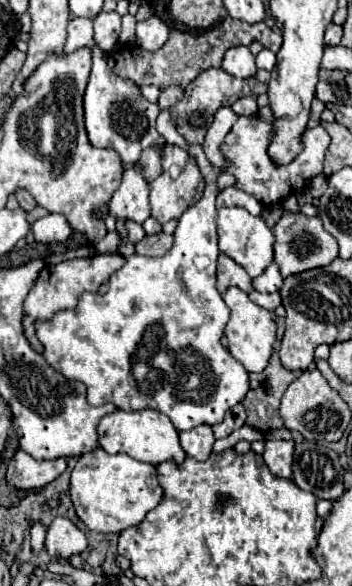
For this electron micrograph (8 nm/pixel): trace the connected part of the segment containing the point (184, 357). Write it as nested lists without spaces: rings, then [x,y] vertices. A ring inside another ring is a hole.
[[[161,110],[156,120],[156,129],[166,139],[167,143],[179,145],[179,147],[183,147],[190,155],[193,155],[193,157],[197,159],[201,171],[203,171],[203,177],[205,177],[205,193],[203,193],[203,199],[201,199],[199,203],[195,203],[193,207],[189,207],[189,209],[179,217],[179,225],[177,225],[177,229],[175,229],[175,243],[173,243],[171,251],[169,251],[167,255],[163,255],[163,257],[141,257],[141,255],[131,255],[131,257],[127,259],[127,263],[125,263],[119,271],[115,271],[115,273],[111,275],[109,291],[107,291],[105,295],[99,295],[99,293],[83,293],[83,295],[79,297],[79,303],[77,303],[75,309],[59,311],[59,313],[55,313],[55,317],[53,317],[51,321],[37,321],[35,325],[37,325],[37,337],[39,337],[39,341],[45,345],[45,353],[43,353],[43,355],[45,355],[47,363],[49,363],[51,367],[55,367],[57,371],[61,371],[67,379],[75,379],[75,381],[85,383],[85,385],[87,385],[87,401],[89,401],[91,405],[103,405],[103,403],[111,401],[111,403],[115,403],[119,409],[131,411],[131,399],[139,393],[137,381],[135,381],[135,377],[133,377],[133,357],[137,357],[137,355],[141,357],[141,353],[145,353],[149,367],[155,367],[155,369],[159,369],[159,373],[161,373],[161,379],[159,379],[159,381],[161,381],[161,387],[155,387],[153,393],[147,395],[149,399],[145,399],[143,405],[145,405],[145,407],[151,407],[151,409],[157,409],[157,411],[161,411],[163,415],[167,415],[167,417],[173,421],[173,425],[175,425],[177,431],[189,431],[189,429],[193,429],[193,427],[197,427],[197,425],[203,425],[203,423],[207,423],[207,425],[221,423],[223,417],[225,417],[225,413],[227,413],[231,407],[235,407],[237,403],[243,401],[245,393],[249,391],[249,377],[247,377],[245,367],[221,345],[221,337],[223,337],[225,325],[227,325],[227,321],[229,321],[229,307],[225,305],[225,301],[221,299],[221,293],[219,293],[217,287],[215,287],[215,265],[217,265],[217,255],[219,255],[219,249],[217,249],[217,221],[215,221],[215,219],[217,219],[215,197],[217,197],[217,193],[219,193],[219,189],[217,189],[217,185],[215,185],[217,171],[215,171],[215,169],[211,167],[211,163],[207,161],[201,145],[189,145],[177,132],[176,127],[172,123],[169,110]],[[195,363],[199,363],[199,373],[193,373],[193,375],[191,375],[191,373],[185,373],[185,369],[187,369],[189,365],[195,365]]]

